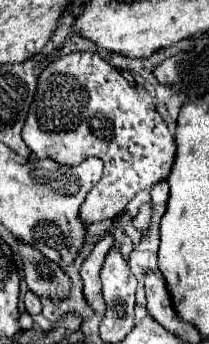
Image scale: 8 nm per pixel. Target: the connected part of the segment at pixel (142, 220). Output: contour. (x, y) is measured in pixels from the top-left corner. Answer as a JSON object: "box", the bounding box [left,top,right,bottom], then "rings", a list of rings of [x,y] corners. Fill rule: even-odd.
{"box":[134,205,150,231],"rings":[[[142,205],[138,215],[134,217],[134,225],[138,227],[138,231],[146,231],[148,229],[148,223],[150,223],[150,205]]]}

